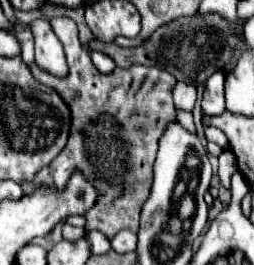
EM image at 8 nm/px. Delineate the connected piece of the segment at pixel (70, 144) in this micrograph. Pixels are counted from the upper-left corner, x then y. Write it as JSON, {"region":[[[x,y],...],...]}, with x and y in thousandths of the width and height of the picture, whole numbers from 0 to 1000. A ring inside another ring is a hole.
{"region":[[[209,68],[201,98],[256,174],[272,287],[217,294],[185,272],[154,272],[146,249],[130,249],[122,272],[146,309],[224,340],[280,415],[264,551],[193,619],[209,694],[224,717],[248,717],[280,657],[319,649],[382,717],[374,770],[327,808],[343,830],[335,868],[390,868],[429,906],[469,868],[516,868],[539,883],[547,808],[594,725],[618,528],[657,453],[689,453],[673,347],[697,302],[657,264],[555,242],[398,279],[366,249],[350,204],[319,181],[303,98],[280,68]]]}

